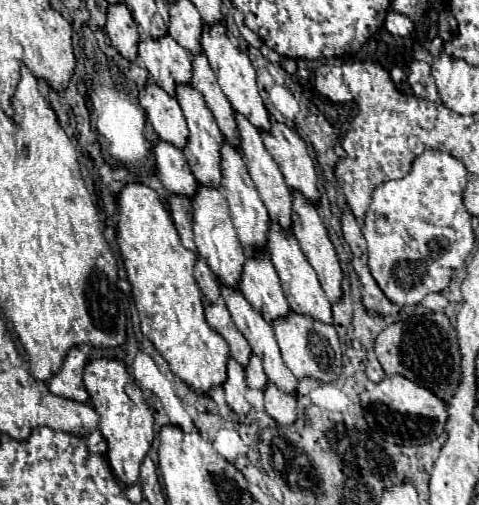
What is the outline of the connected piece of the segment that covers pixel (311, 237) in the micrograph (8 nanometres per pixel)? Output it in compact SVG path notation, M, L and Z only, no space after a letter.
M293 193L293 227L291 227L295 239L299 241L301 245L301 251L305 253L307 261L311 263L311 267L315 269L317 277L319 277L319 283L327 295L327 299L331 303L337 303L343 295L341 291L341 281L343 281L343 271L341 271L341 265L339 265L339 259L337 259L337 253L333 249L333 243L329 241L329 235L327 235L327 229L325 225L321 223L319 215L317 215L317 209L305 201L299 193Z

